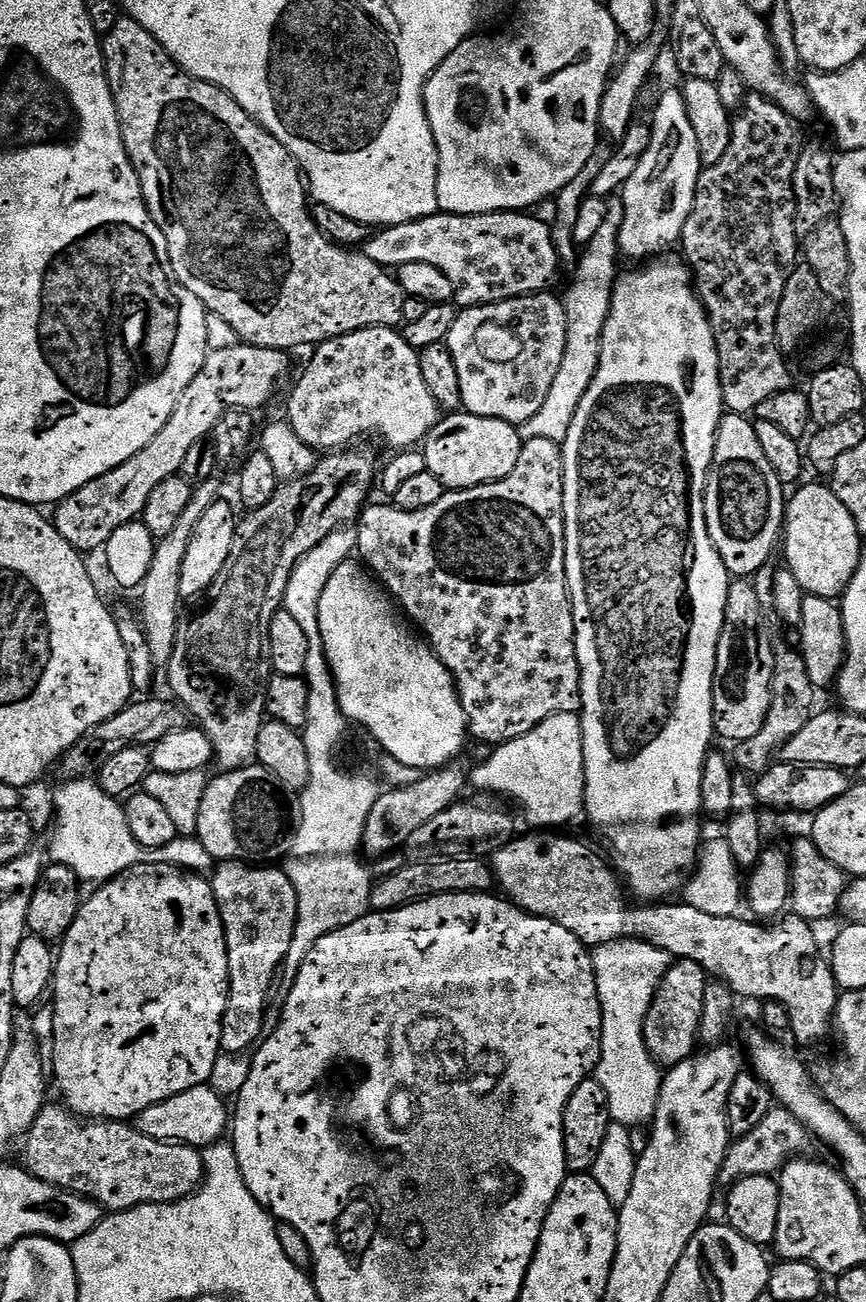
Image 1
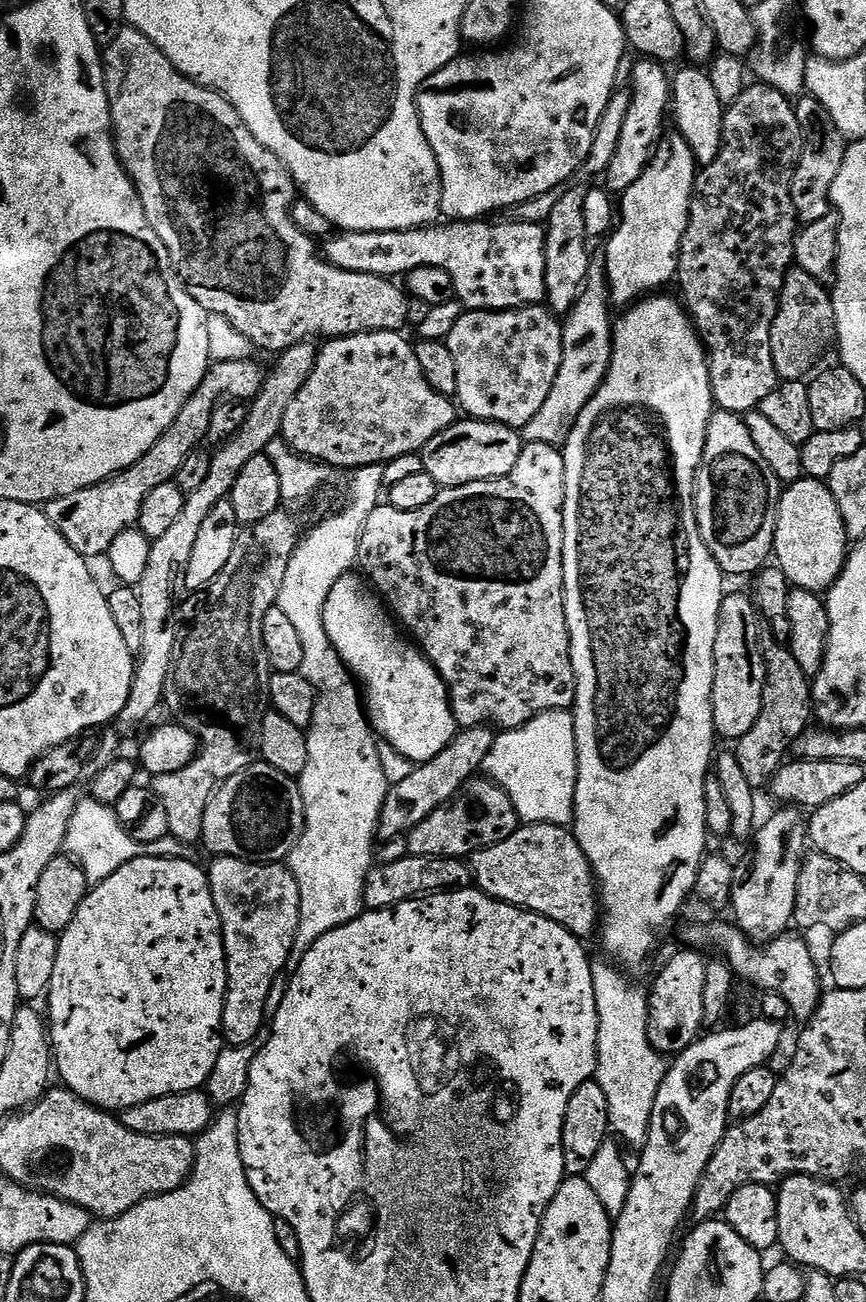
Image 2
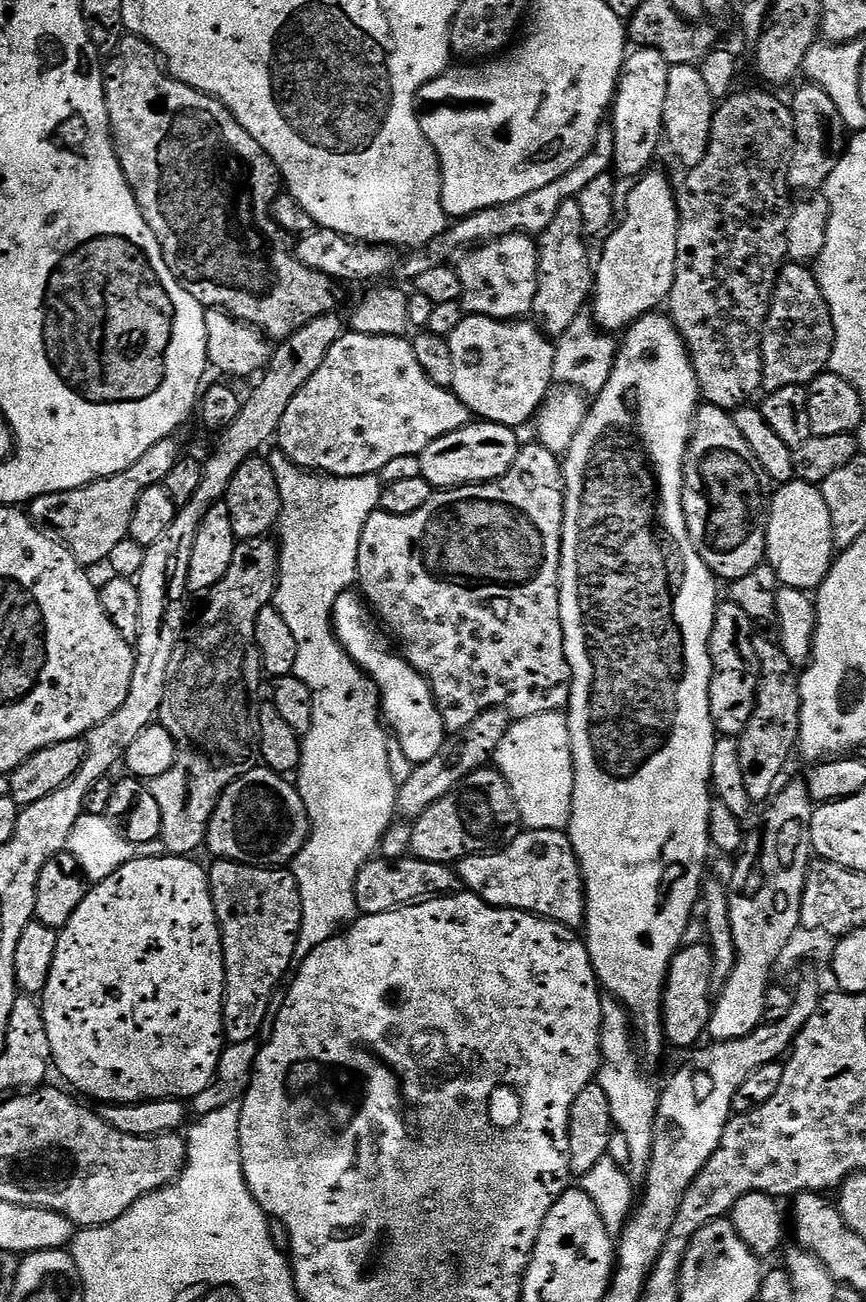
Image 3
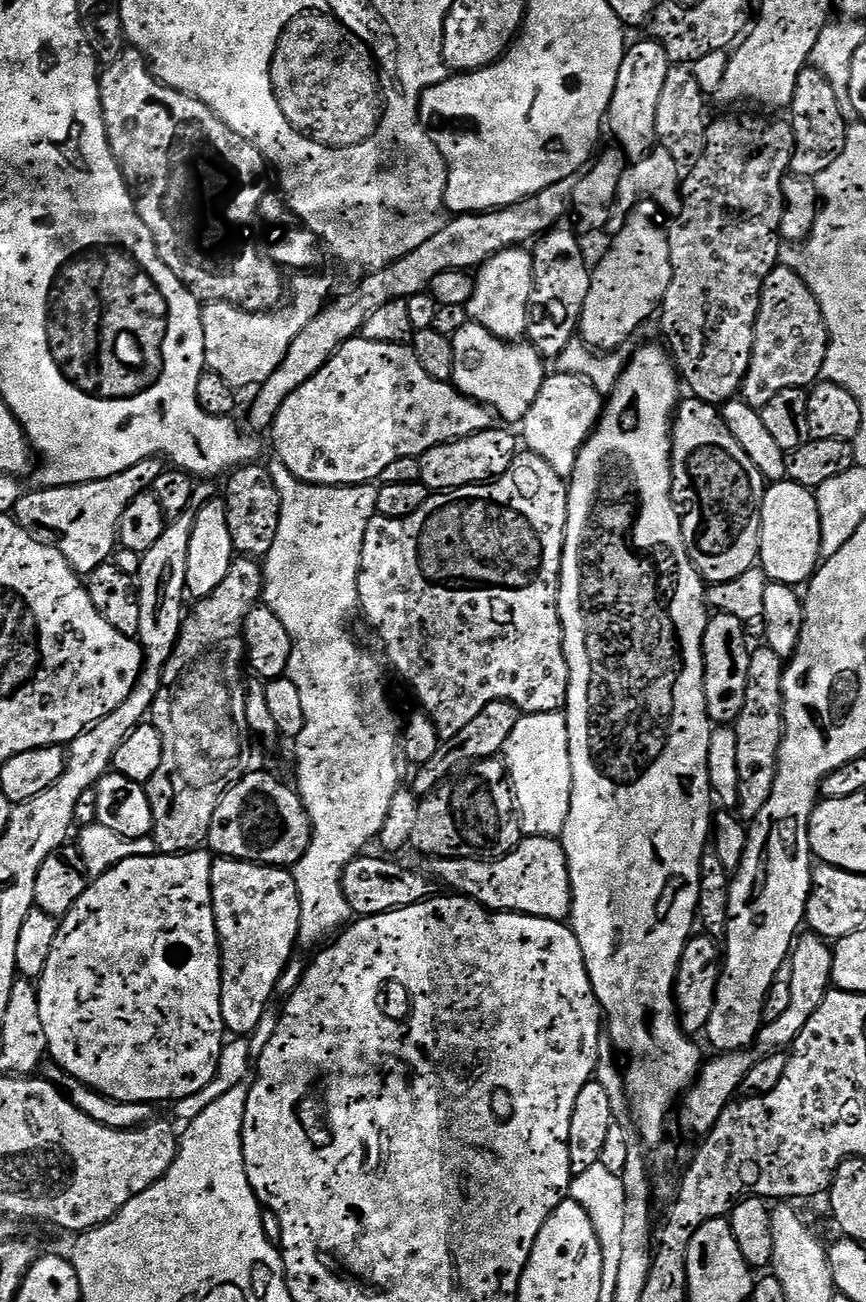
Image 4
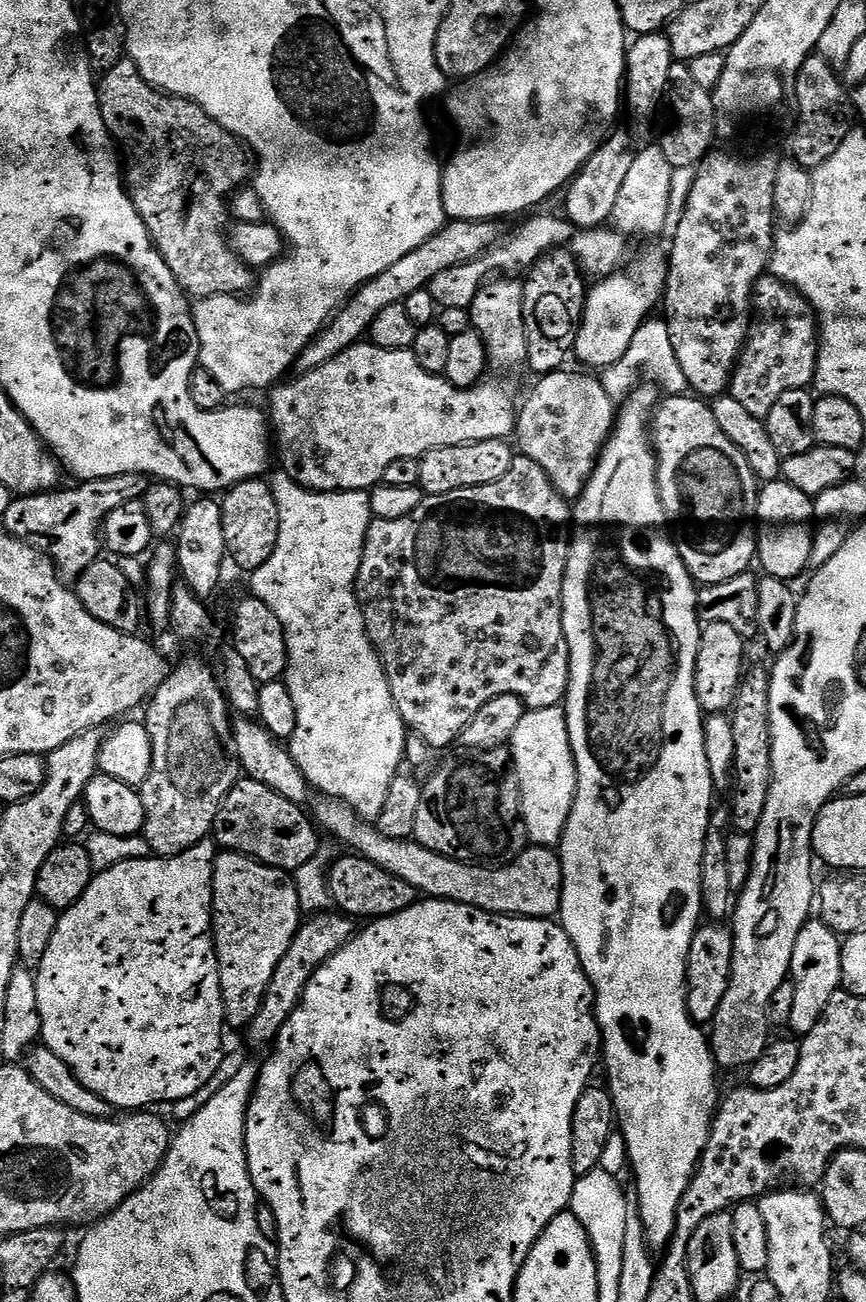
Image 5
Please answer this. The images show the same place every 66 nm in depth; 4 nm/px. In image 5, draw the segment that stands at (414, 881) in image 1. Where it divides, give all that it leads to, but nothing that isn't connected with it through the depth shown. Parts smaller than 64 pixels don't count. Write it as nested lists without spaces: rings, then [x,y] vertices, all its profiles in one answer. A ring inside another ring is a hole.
[[[347,854],[336,860],[328,868],[328,889],[332,901],[339,911],[353,917],[379,918],[393,916],[406,910],[411,904],[417,903],[416,888],[402,878],[395,876],[390,870],[384,870],[365,856]]]

